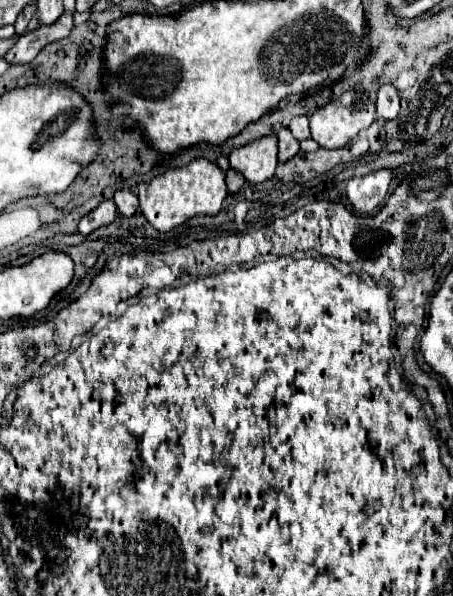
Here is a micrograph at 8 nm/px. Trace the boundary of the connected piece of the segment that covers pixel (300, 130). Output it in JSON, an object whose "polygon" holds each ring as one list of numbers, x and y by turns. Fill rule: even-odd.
{"polygon":[[295,116,289,124,289,130,293,132,293,136,297,140,305,140,309,138,309,118,307,116]]}

